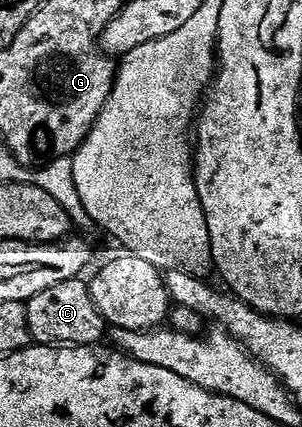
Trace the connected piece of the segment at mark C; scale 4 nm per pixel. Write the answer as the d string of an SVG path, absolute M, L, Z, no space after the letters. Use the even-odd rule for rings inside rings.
M79 277L57 281L57 285L41 289L41 293L33 293L33 297L25 300L25 317L31 338L39 345L98 343L104 338L105 324L101 313L97 313L97 305L93 305L93 297L89 297L87 284Z

